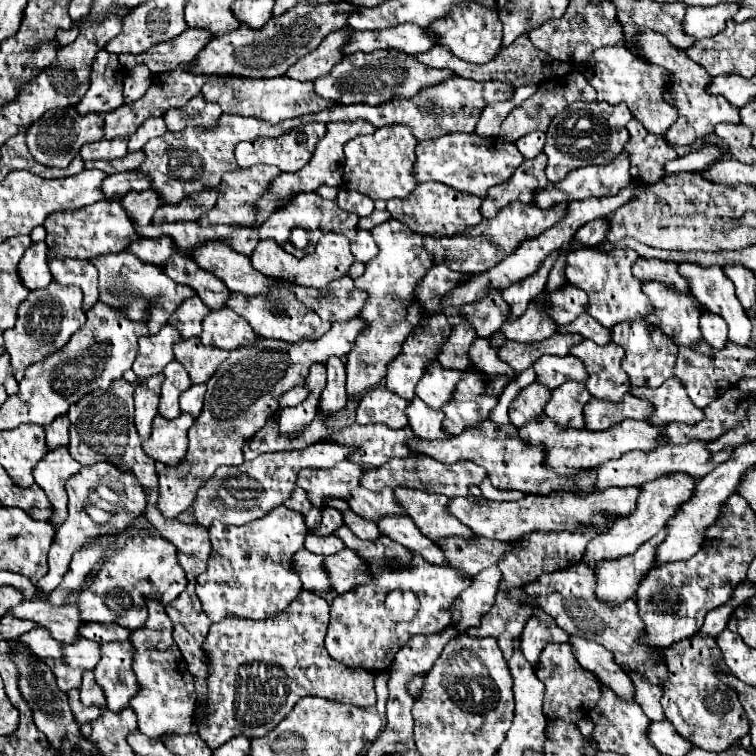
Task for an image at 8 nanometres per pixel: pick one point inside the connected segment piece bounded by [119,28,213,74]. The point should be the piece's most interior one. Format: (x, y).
(164, 57)

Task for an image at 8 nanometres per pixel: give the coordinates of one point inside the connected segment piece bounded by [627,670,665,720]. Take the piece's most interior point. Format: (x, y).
(647, 695)

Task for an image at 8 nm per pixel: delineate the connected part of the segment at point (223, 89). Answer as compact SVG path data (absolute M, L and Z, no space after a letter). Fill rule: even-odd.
M287 76L271 78L271 80L241 80L233 78L229 82L221 78L209 78L207 84L201 88L201 94L207 102L219 104L223 114L233 114L233 116L253 116L271 124L279 124L289 118L301 118L307 114L315 114L323 108L331 108L335 104L315 96L311 82L299 82L291 80Z

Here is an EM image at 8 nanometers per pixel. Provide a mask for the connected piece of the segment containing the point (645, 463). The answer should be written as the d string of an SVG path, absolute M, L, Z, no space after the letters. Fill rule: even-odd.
M691 442L691 444L683 444L683 446L655 446L651 452L627 452L621 458L607 460L595 468L595 472L597 472L595 490L605 490L611 486L641 488L643 484L647 484L659 476L667 476L667 474L675 474L675 472L687 472L693 478L703 478L715 466L723 464L731 456L731 452L733 452L733 448L727 448L727 452L707 452L707 444L699 444L699 442Z

